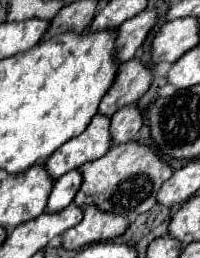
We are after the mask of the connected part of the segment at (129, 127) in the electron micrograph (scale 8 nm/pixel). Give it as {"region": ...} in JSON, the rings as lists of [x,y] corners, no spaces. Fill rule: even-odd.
{"region":[[[136,104],[118,110],[110,118],[112,144],[124,144],[124,142],[136,140],[136,134],[140,130],[140,126],[142,126],[142,112],[138,110]]]}

